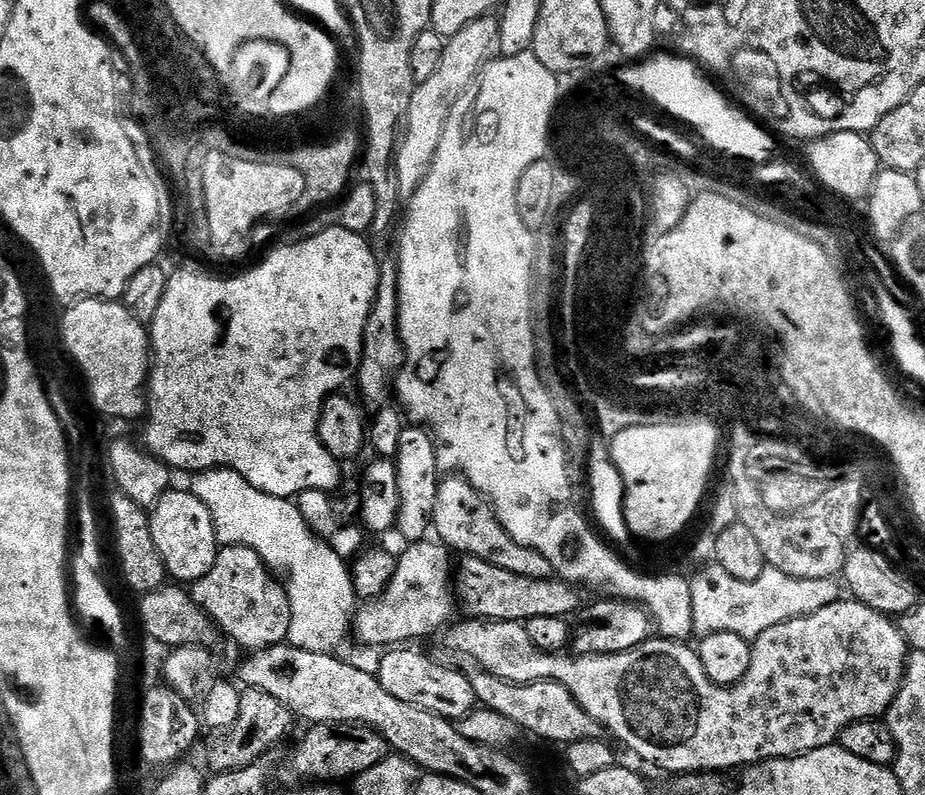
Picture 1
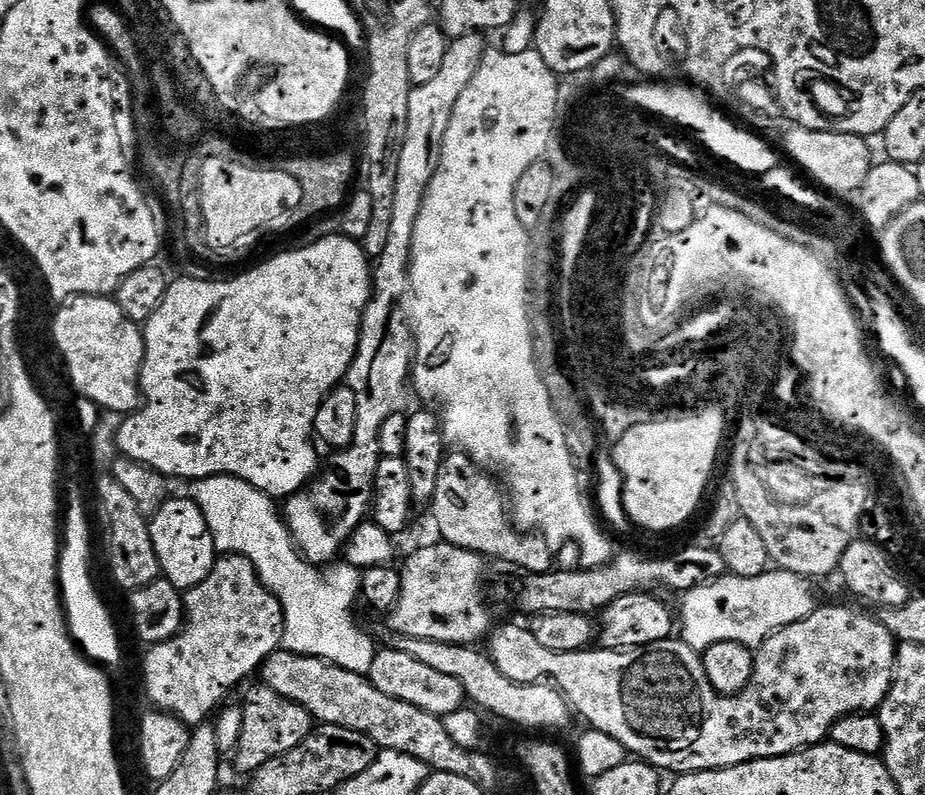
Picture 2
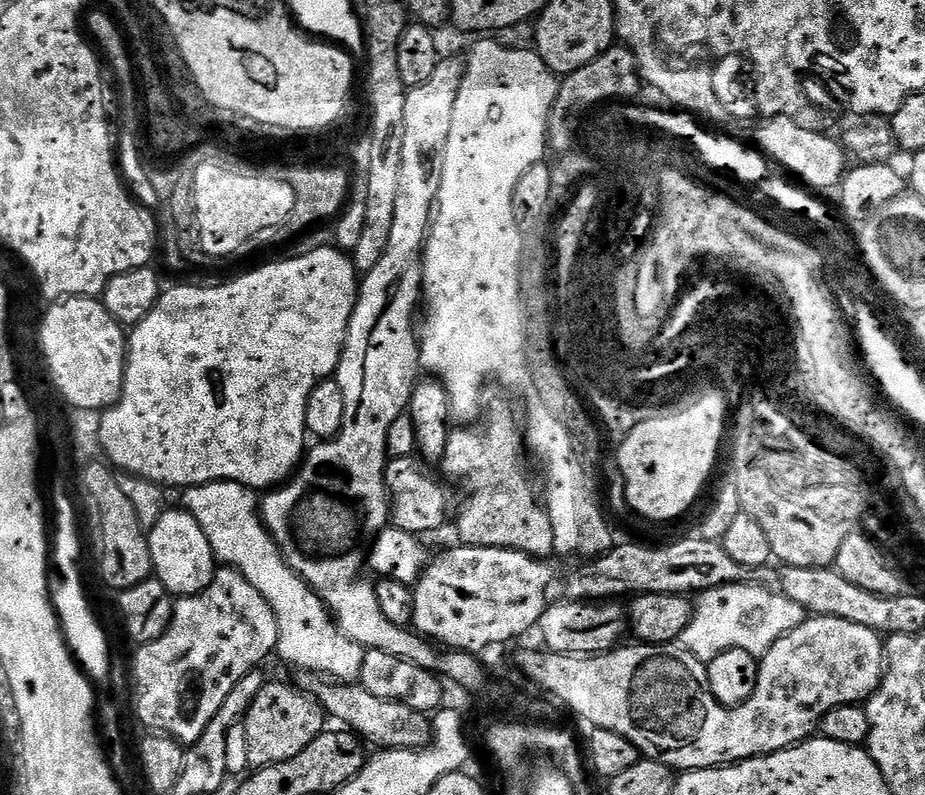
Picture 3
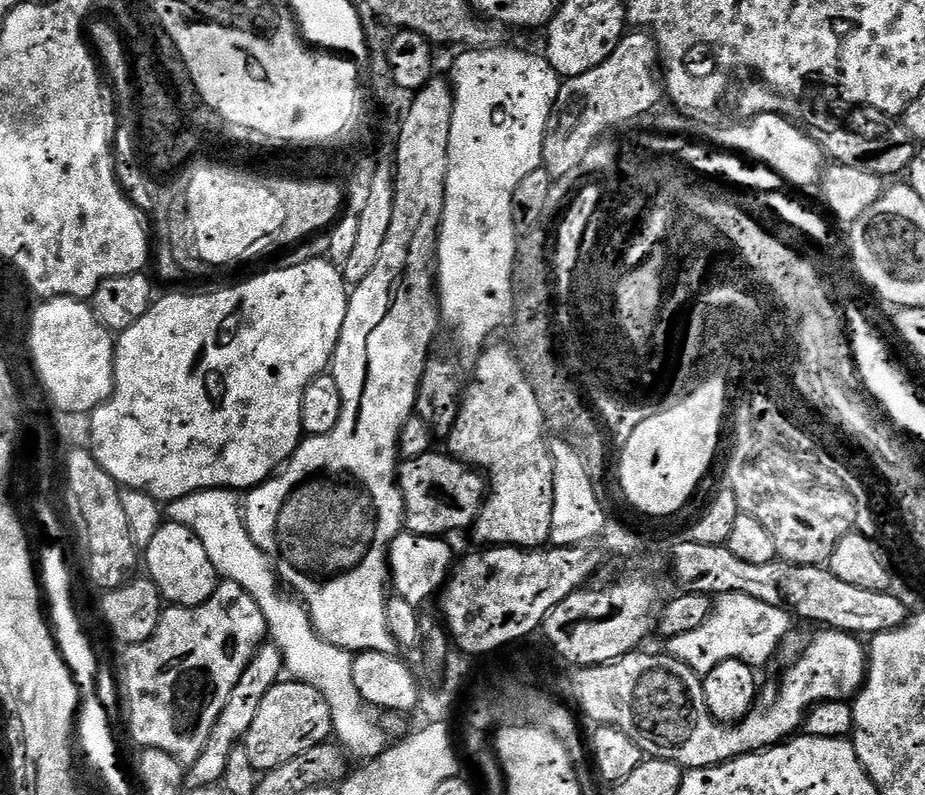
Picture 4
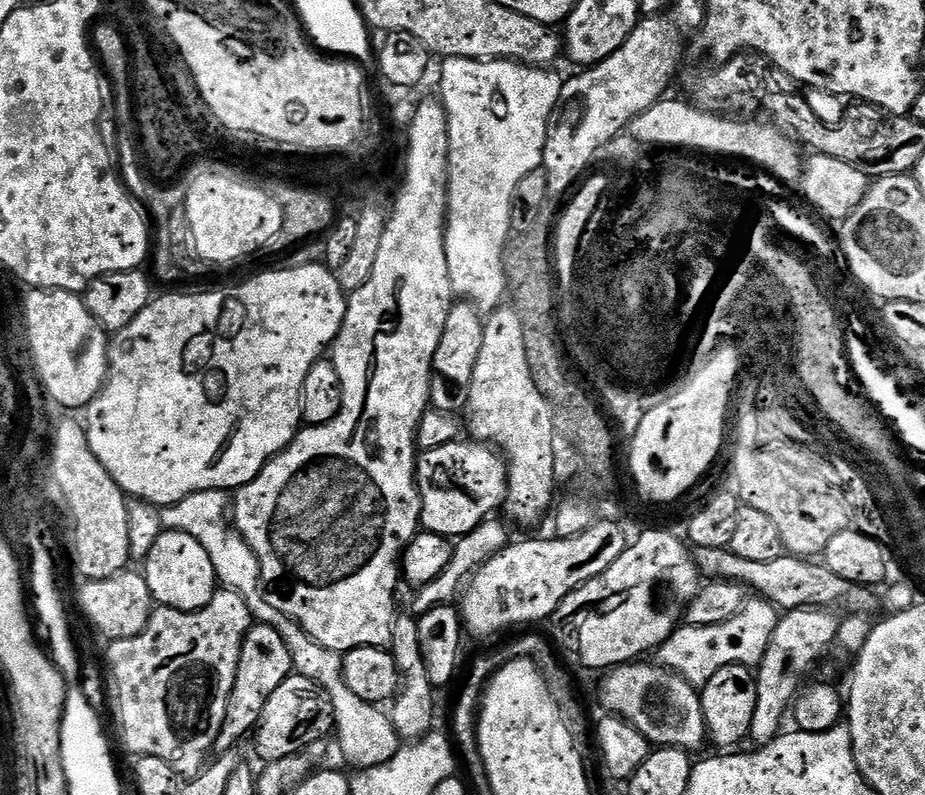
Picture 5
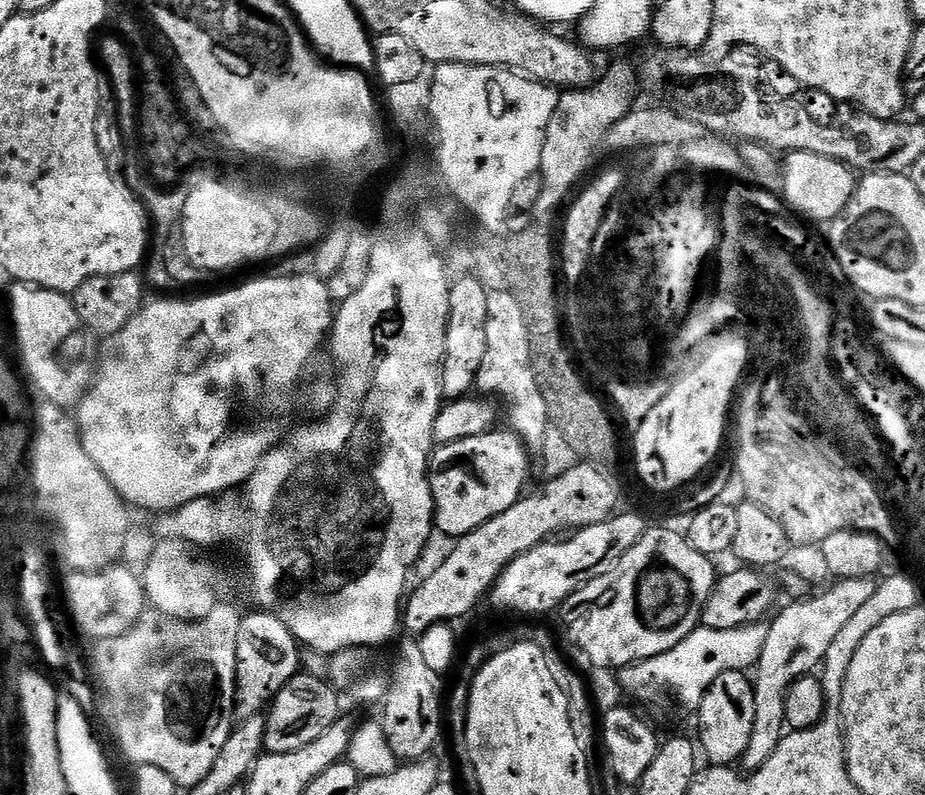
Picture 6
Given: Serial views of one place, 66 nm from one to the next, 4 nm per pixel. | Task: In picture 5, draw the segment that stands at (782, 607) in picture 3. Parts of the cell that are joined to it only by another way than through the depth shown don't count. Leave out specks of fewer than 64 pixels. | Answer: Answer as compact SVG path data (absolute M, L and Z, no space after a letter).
M759 598L749 599L740 612L734 614L734 618L730 618L718 626L706 626L705 628L681 626L677 628L675 634L660 645L658 663L661 668L670 668L677 672L679 676L686 678L694 686L703 686L707 680L714 678L714 674L718 674L718 670L722 670L722 666L734 666L735 664L758 666L770 646L770 638L774 638L774 630L780 622L780 617L781 613L775 604Z

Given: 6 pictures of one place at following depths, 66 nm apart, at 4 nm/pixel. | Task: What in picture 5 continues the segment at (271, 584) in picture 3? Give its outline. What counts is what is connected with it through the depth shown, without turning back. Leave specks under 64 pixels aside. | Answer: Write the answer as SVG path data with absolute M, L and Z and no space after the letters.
M202 490L190 494L190 498L182 498L182 502L165 504L160 508L160 521L164 529L169 532L181 532L182 534L190 534L190 538L198 538L202 550L206 550L206 554L210 554L210 562L214 562L217 581L223 587L232 588L238 594L242 594L242 598L246 598L246 602L250 606L253 617L259 623L269 624L274 630L278 630L278 634L282 634L282 642L286 642L286 646L290 649L290 658L295 675L305 676L318 682L318 686L322 686L322 690L326 690L326 694L330 694L330 702L334 706L334 714L336 715L334 736L340 739L340 752L344 755L345 762L353 764L353 769L356 770L382 766L382 762L390 762L390 758L394 758L394 754L398 754L398 750L402 747L402 741L399 734L394 730L389 713L383 707L358 698L358 694L354 694L354 690L350 690L350 686L346 686L344 657L341 653L314 642L314 638L310 638L302 630L302 626L296 623L291 616L283 616L278 610L274 610L274 606L270 606L270 602L264 600L264 590L260 583L260 563L254 550L250 550L250 546L240 537L240 533L236 531L233 521L230 519L229 493L224 490Z

